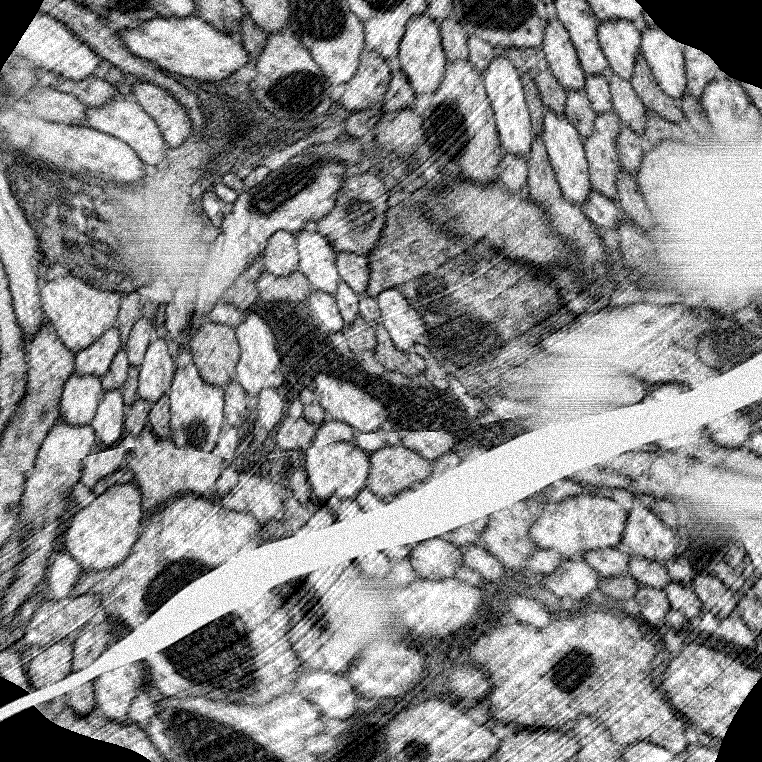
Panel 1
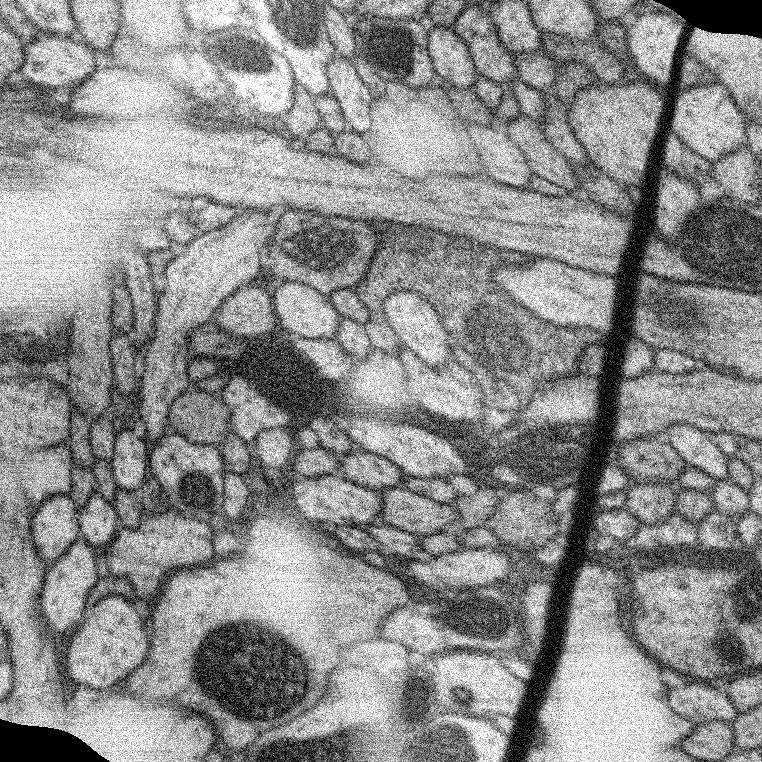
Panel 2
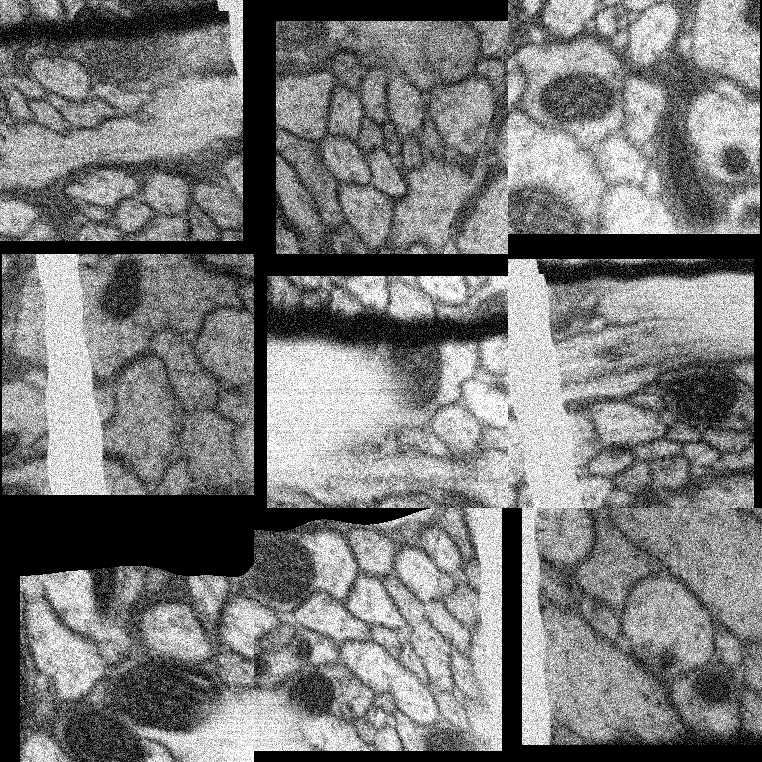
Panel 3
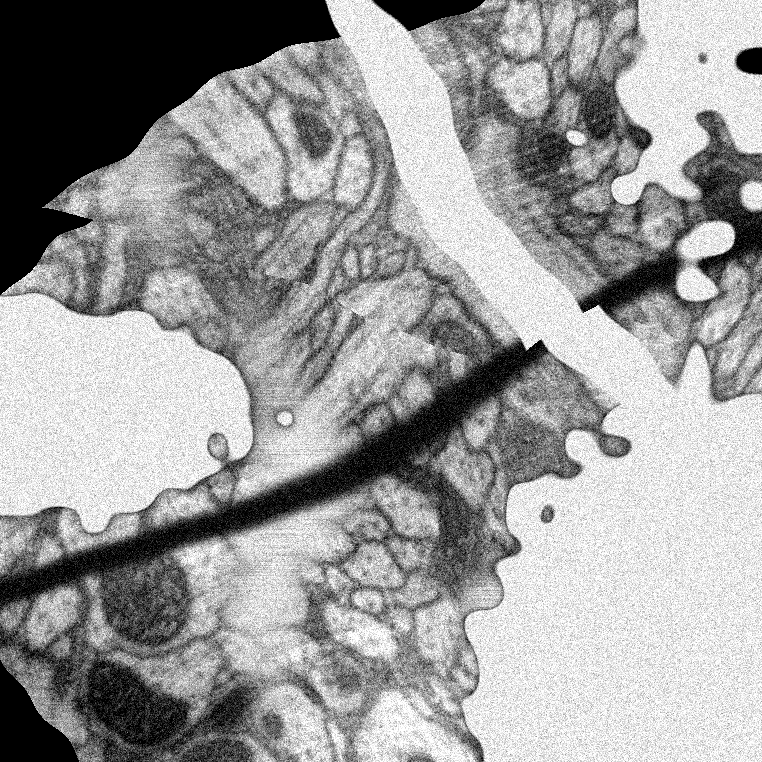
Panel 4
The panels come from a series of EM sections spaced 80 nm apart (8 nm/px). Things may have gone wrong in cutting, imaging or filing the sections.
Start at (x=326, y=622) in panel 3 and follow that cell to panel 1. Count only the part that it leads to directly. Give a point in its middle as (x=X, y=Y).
(x=577, y=17)

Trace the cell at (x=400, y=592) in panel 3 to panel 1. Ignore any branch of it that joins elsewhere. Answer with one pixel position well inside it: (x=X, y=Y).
(x=653, y=99)

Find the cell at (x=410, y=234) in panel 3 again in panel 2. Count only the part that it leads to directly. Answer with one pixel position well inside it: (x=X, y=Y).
(x=148, y=556)

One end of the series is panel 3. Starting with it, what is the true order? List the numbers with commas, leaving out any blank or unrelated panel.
3, 1, 4, 2

